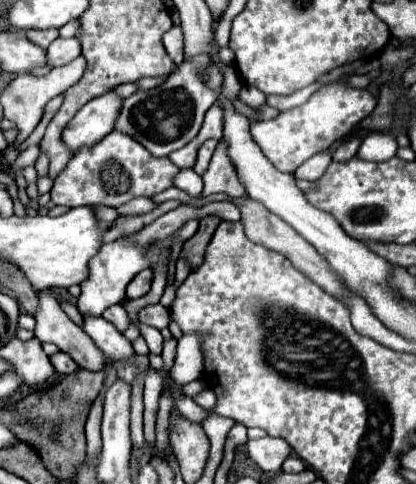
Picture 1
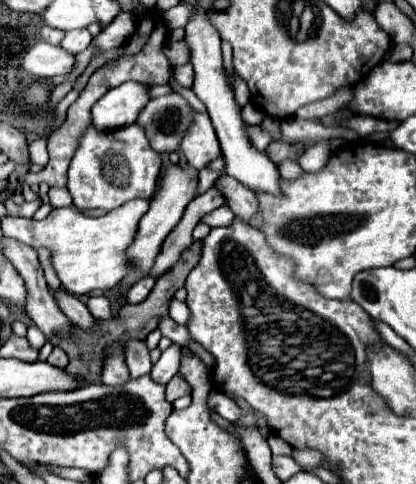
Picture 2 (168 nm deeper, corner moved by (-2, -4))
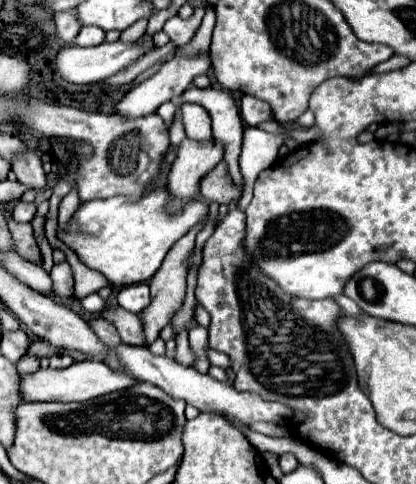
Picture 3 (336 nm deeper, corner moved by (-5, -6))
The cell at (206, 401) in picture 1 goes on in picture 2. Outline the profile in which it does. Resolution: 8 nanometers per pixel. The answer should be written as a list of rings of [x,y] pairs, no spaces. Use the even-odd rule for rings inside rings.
[[[212,392],[208,396],[208,406],[210,406],[210,410],[218,412],[222,418],[226,418],[230,422],[236,422],[242,416],[242,410],[236,406],[236,402],[220,392]]]

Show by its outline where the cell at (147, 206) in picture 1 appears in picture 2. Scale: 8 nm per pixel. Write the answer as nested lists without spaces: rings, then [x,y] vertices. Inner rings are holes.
[[[130,200],[98,218],[84,216],[76,206],[56,208],[44,220],[6,216],[2,218],[2,232],[6,238],[24,242],[36,250],[50,250],[52,268],[56,270],[64,290],[74,296],[82,296],[94,288],[108,290],[126,276],[128,264],[124,260],[124,250],[134,240],[138,220],[148,212],[148,206],[148,200]]]

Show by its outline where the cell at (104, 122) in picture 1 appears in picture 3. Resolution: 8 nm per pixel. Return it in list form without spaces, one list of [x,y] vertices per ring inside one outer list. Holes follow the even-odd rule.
[[[209,50],[201,52],[201,54],[195,54],[195,56],[175,56],[175,58],[167,60],[167,62],[163,62],[163,66],[159,68],[157,74],[153,74],[151,78],[147,78],[139,86],[135,86],[131,92],[127,92],[121,98],[121,102],[117,102],[115,110],[117,110],[117,114],[127,116],[127,118],[149,116],[149,114],[157,112],[157,108],[163,102],[169,102],[169,100],[181,96],[193,84],[193,78],[197,78],[201,74],[207,74],[209,68],[211,68],[211,54],[209,54]]]

